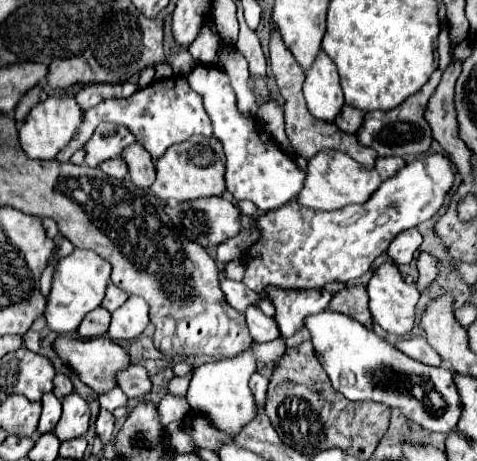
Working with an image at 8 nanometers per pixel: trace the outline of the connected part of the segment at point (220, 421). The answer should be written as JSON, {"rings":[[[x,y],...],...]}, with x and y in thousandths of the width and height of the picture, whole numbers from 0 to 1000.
{"rings":[[[585,733],[572,742],[543,746],[535,755],[535,764],[509,764],[493,777],[468,777],[455,785],[421,790],[405,807],[405,820],[400,820],[400,833],[392,846],[396,876],[405,885],[421,885],[421,894],[438,907],[438,915],[447,915],[447,924],[455,924],[476,946],[493,950],[505,937],[505,924],[522,920],[522,911],[530,911],[530,902],[539,902],[539,876],[530,868],[530,850],[518,837],[522,816],[535,807],[535,785],[558,783],[579,796],[593,755],[597,755],[597,733]]]}

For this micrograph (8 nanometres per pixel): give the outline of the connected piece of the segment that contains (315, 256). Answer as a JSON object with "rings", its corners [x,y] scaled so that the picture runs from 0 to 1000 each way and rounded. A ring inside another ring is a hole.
{"rings":[[[895,330],[866,351],[853,351],[828,382],[811,386],[765,443],[669,460],[614,434],[581,456],[547,464],[535,482],[547,516],[522,538],[509,616],[560,646],[556,625],[564,616],[631,629],[677,625],[694,607],[736,612],[761,599],[836,503],[916,464],[954,395],[954,373],[937,334]]]}

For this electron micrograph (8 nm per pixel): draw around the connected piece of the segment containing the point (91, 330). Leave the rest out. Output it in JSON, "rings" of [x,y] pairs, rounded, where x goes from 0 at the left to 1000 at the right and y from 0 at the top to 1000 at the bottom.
{"rings":[[[208,664],[208,668],[199,668],[195,677],[187,677],[187,681],[174,690],[161,725],[174,729],[174,733],[216,729],[216,725],[224,720],[224,711],[229,711],[229,698],[233,698],[233,681],[229,681],[220,668]]]}

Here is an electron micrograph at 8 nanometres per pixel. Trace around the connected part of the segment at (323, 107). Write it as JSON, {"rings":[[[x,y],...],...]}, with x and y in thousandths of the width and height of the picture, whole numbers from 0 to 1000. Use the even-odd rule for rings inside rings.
{"rings":[[[669,108],[665,130],[648,143],[639,165],[644,169],[635,178],[635,204],[648,243],[669,260],[698,265],[715,230],[723,226],[706,143],[681,121],[677,108]]]}

